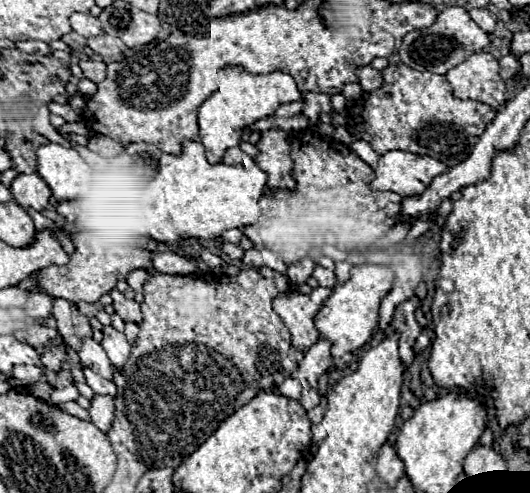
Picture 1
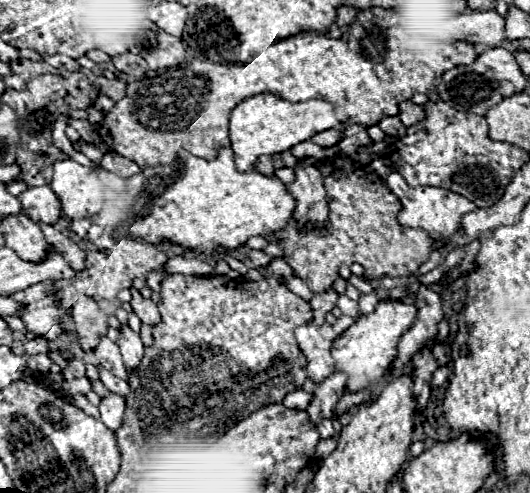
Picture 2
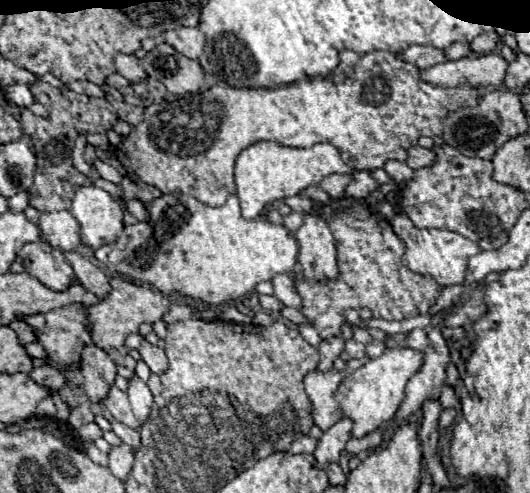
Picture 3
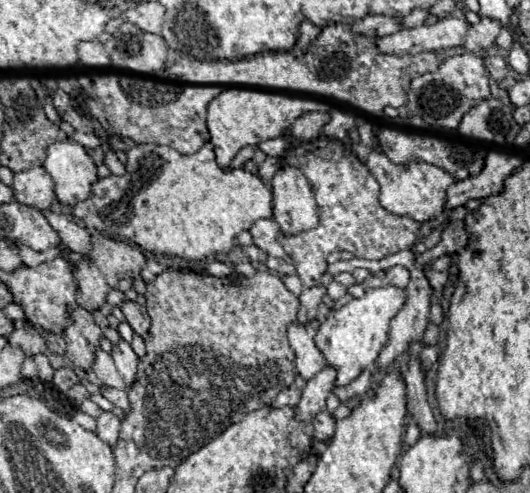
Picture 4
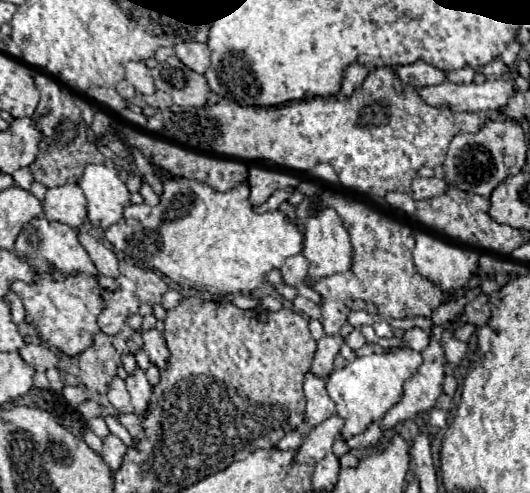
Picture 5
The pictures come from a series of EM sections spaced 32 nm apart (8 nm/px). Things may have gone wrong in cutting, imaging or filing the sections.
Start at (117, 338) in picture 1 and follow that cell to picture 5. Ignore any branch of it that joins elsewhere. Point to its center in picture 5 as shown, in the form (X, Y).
(140, 390)

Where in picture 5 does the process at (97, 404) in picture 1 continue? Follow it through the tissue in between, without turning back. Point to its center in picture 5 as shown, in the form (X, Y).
(114, 450)

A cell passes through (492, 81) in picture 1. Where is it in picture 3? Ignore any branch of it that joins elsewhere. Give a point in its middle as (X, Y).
(522, 164)

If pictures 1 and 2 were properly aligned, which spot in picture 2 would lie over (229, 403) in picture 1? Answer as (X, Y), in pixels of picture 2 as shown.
(239, 408)

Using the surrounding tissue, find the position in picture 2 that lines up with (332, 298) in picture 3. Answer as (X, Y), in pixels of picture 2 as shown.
(325, 254)

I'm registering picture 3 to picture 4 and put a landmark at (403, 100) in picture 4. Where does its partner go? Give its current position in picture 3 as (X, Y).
(438, 131)

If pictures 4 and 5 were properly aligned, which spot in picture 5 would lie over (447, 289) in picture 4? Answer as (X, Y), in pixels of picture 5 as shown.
(463, 361)

